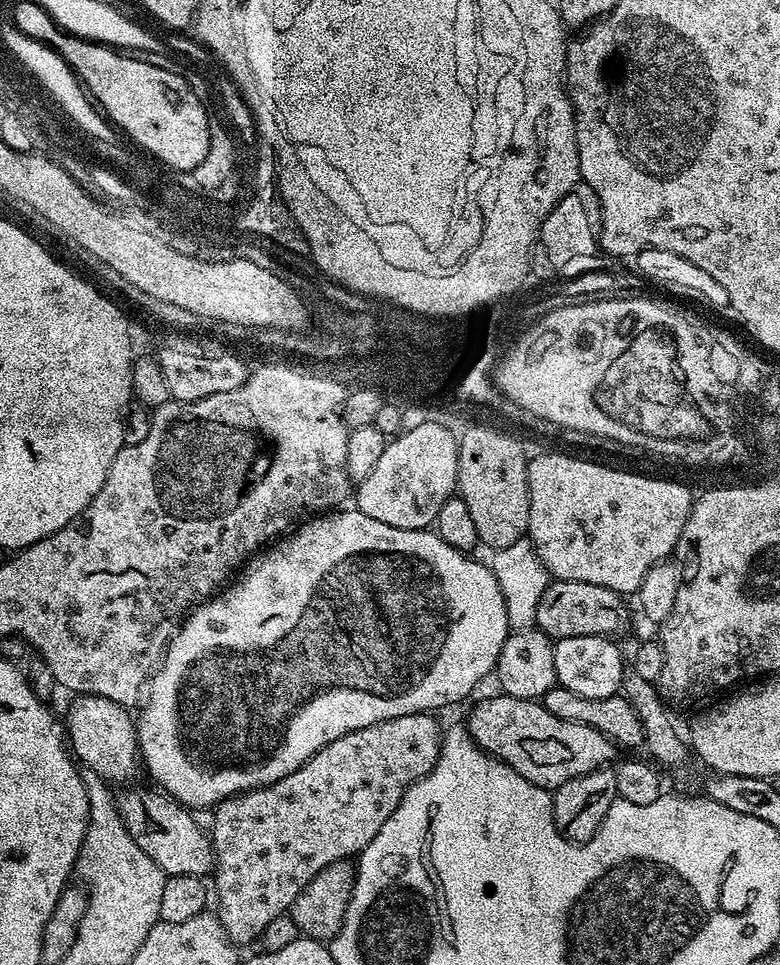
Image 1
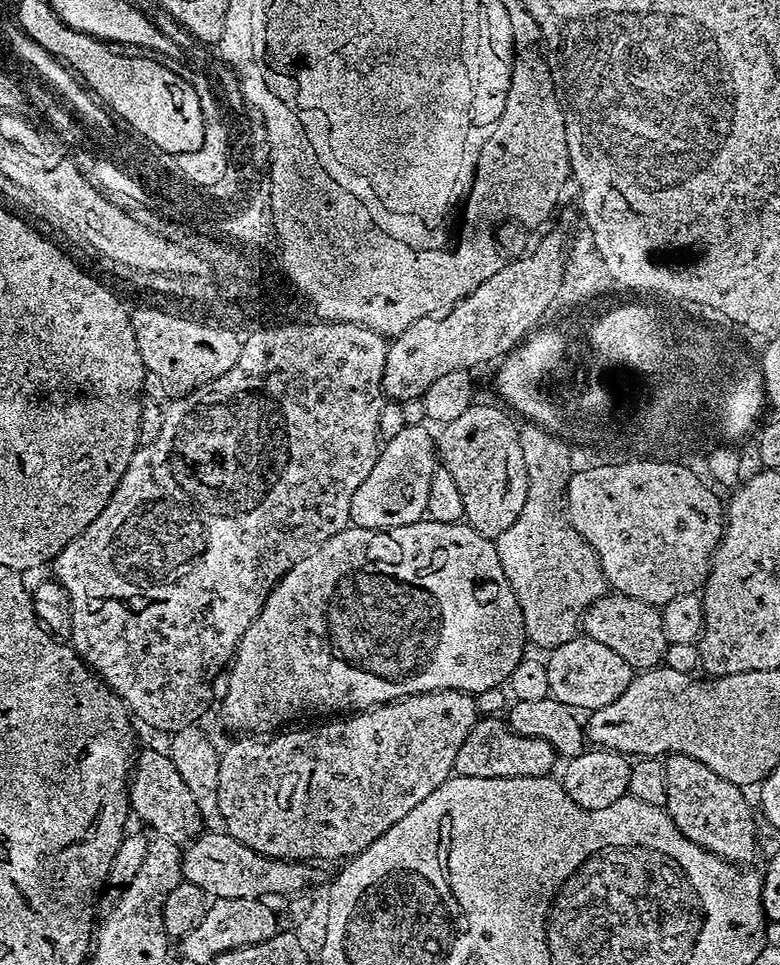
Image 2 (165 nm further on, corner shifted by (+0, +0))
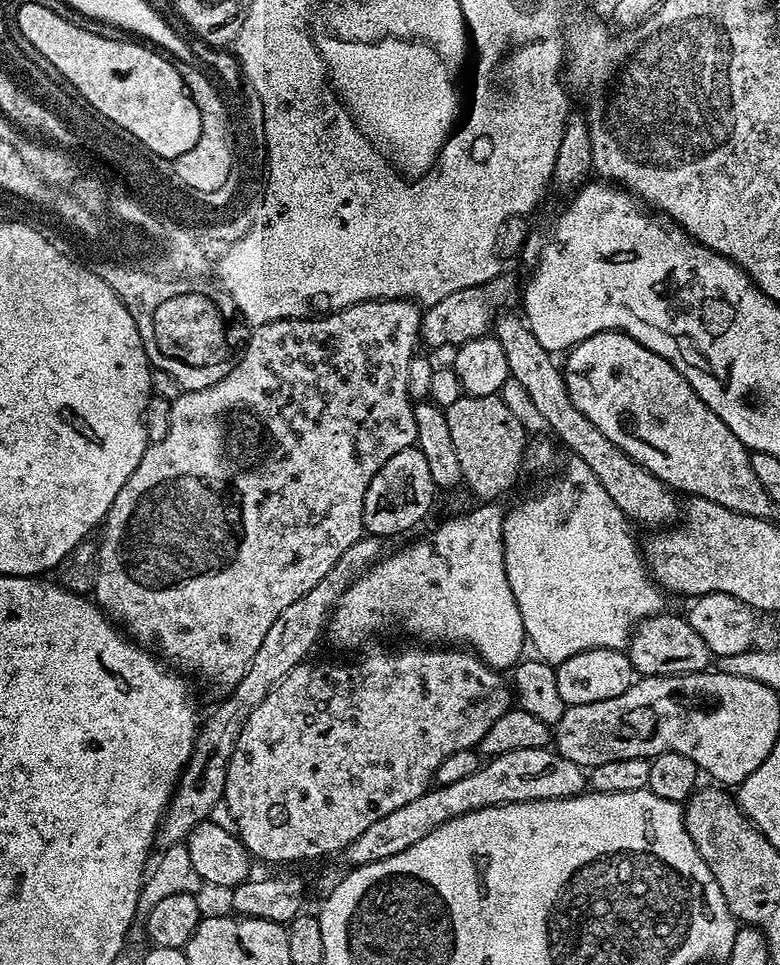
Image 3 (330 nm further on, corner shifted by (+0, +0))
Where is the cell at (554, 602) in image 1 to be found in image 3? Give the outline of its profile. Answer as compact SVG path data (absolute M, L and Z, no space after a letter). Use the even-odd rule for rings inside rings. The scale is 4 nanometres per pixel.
M661 614L644 621L632 633L626 649L633 668L641 677L645 676L685 676L691 672L705 671L713 663L710 646L702 642L698 630L690 626L683 615Z

